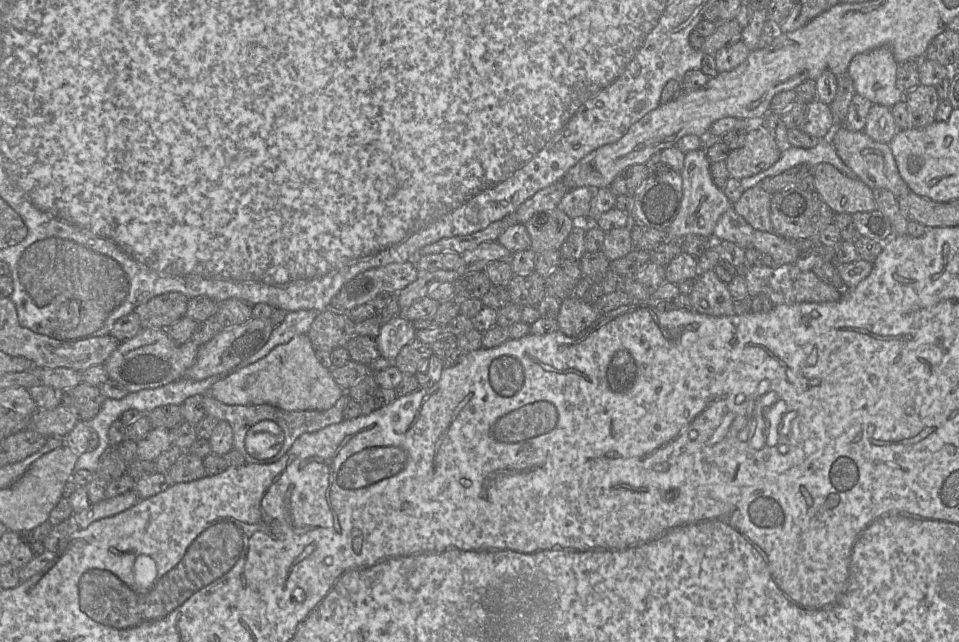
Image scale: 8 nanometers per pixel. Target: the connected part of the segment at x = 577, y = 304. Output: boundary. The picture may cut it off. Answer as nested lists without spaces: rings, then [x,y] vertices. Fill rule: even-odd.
[[[576,296],[562,301],[557,316],[558,329],[567,336],[577,336],[600,317],[595,305],[590,305]]]

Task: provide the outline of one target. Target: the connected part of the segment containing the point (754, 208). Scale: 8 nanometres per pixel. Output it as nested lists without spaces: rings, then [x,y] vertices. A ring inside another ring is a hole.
[[[759,184],[744,190],[740,199],[732,204],[732,208],[742,216],[755,231],[773,233],[770,219],[772,195]]]

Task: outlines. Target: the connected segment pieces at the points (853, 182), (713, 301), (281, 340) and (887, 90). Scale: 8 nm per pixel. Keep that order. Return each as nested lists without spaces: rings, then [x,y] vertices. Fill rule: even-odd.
[[[828,163],[813,170],[815,191],[835,214],[871,212],[877,208],[873,190],[859,178],[851,178]]]
[[[707,271],[694,279],[689,295],[692,310],[709,316],[721,317],[734,315],[734,299],[726,283],[714,272]]]
[[[295,310],[287,313],[284,320],[273,328],[267,342],[258,350],[256,361],[268,355],[277,346],[288,343],[294,337],[307,334],[318,311]]]
[[[880,47],[855,55],[847,73],[853,81],[855,93],[872,104],[892,108],[906,95],[896,84],[898,65],[891,50]]]

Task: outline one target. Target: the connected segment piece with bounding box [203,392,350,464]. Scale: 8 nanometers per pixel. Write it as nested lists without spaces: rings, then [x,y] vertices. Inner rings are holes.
[[[344,392],[328,410],[286,411],[267,404],[224,404],[210,394],[205,394],[203,406],[207,416],[226,421],[231,425],[234,449],[244,456],[246,464],[269,464],[278,461],[303,434],[313,433],[343,421],[344,408],[349,400],[348,394]]]

